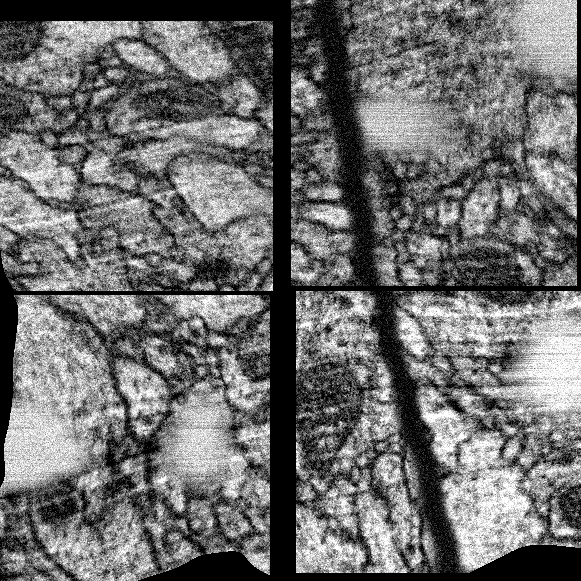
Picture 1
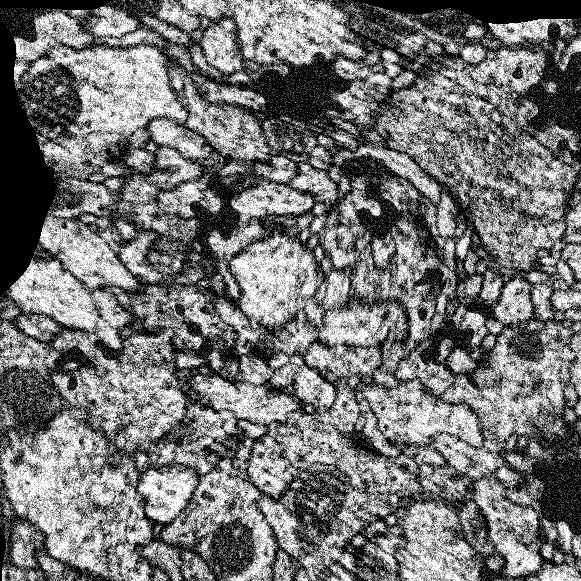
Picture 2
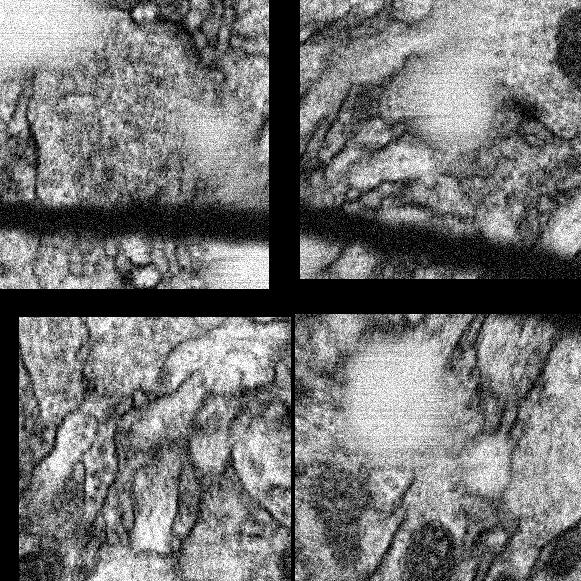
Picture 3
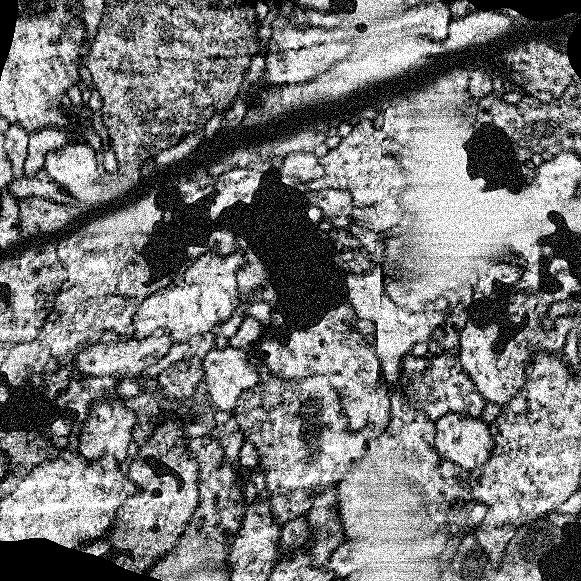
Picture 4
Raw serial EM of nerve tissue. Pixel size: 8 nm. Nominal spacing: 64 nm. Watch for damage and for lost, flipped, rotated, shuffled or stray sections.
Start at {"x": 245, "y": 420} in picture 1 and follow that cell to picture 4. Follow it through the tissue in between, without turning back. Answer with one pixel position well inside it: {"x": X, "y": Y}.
{"x": 304, "y": 443}

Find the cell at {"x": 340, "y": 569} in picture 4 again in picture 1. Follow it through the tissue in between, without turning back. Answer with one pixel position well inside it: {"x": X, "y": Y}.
{"x": 233, "y": 525}

